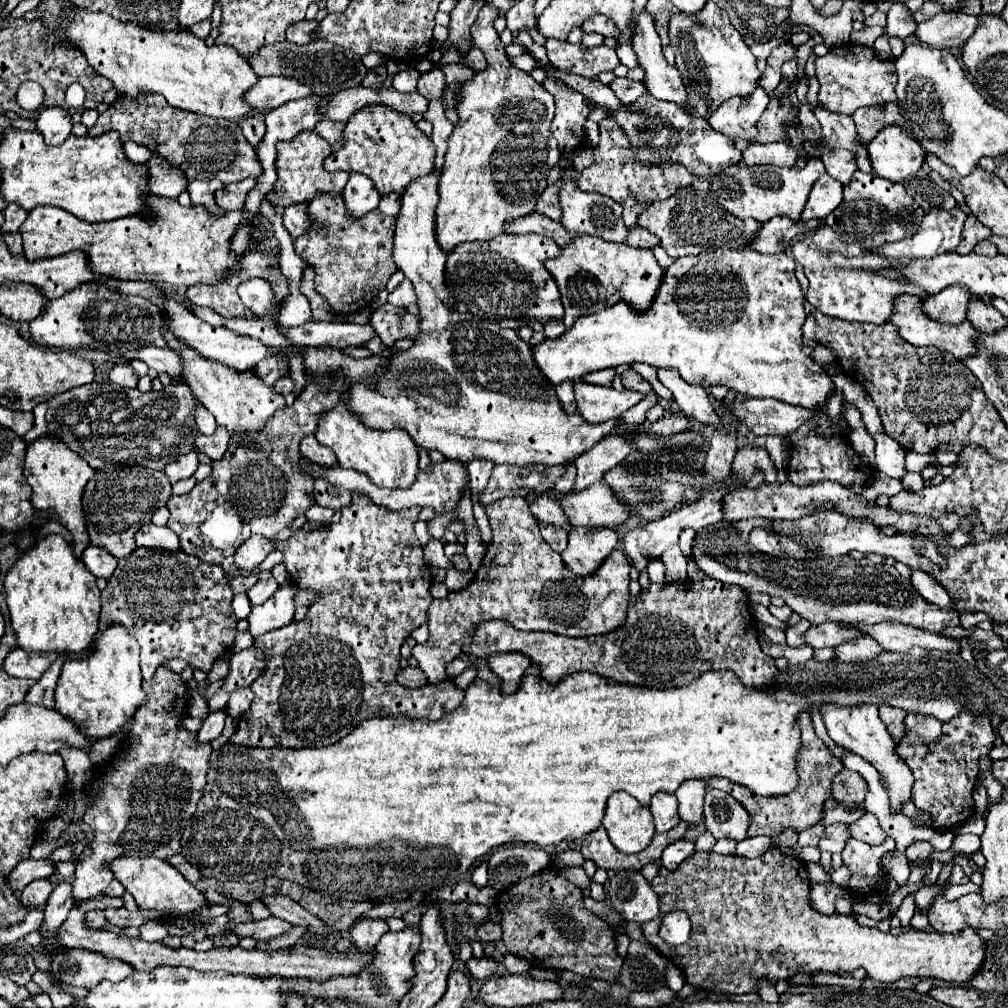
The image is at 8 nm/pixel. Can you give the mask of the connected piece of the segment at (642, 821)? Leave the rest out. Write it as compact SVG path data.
M623 791L609 797L603 827L615 849L627 855L643 851L655 833L651 811Z

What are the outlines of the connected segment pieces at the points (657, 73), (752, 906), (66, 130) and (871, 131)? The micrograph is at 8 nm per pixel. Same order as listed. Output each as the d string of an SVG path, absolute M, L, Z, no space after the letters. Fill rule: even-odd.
M641 11L635 19L633 33L633 51L637 55L639 67L645 71L645 87L647 91L661 101L673 101L683 105L687 99L681 75L675 67L671 67L661 51L661 41L655 31L655 23L651 13Z
M775 845L765 855L755 859L745 859L739 855L693 853L675 871L665 871L663 867L663 871L657 873L651 885L655 881L665 881L665 889L659 887L661 915L655 917L651 923L643 925L643 935L663 957L667 957L685 973L687 983L695 989L743 995L757 993L759 979L767 979L771 985L775 985L777 981L803 971L845 973L857 967L863 967L871 979L881 983L893 983L903 977L933 977L949 983L969 983L985 959L985 941L971 927L951 935L943 935L937 931L905 931L895 937L891 933L881 933L877 927L861 927L851 915L827 917L819 911L813 911L809 903L809 879L805 863L791 855L783 855ZM669 911L685 911L691 917L691 955L683 957L681 961L677 953L659 937L661 917Z
M43 109L37 119L37 131L49 145L61 145L71 135L71 115L65 109Z
M883 103L879 107L861 107L853 115L853 121L863 145L867 145L887 125L899 125L911 133L911 127L907 127L907 121L899 115L897 103Z

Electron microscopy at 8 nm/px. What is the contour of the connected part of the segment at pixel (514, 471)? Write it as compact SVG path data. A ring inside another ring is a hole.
M495 465L487 487L479 495L479 503L483 507L487 507L489 503L503 499L503 497L509 497L509 495L527 497L531 493L545 493L553 487L553 483L565 471L567 471L567 467Z

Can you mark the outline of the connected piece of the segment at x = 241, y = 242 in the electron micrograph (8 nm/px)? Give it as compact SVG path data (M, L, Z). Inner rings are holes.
M247 223L239 225L239 229L237 229L237 233L235 233L233 241L231 241L231 247L233 247L233 251L235 251L235 253L245 251L245 249L249 247L249 237L251 237L251 231L253 231L253 229L251 229Z

